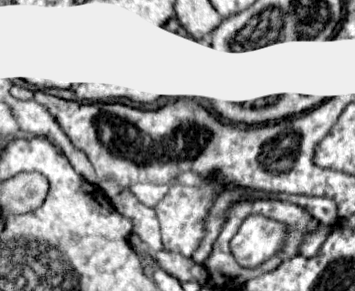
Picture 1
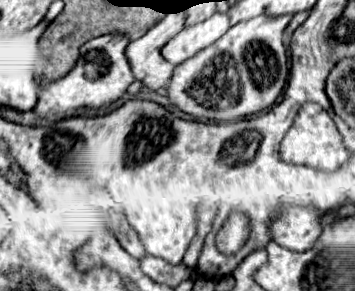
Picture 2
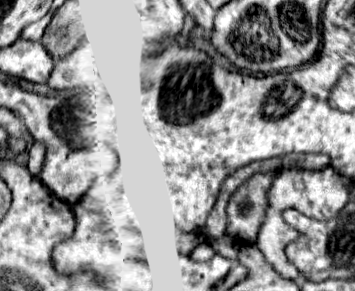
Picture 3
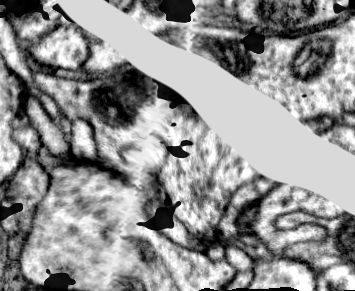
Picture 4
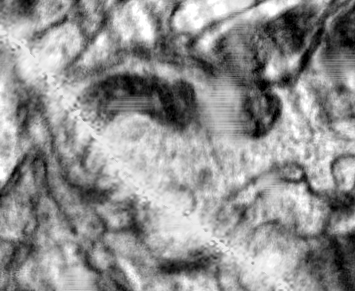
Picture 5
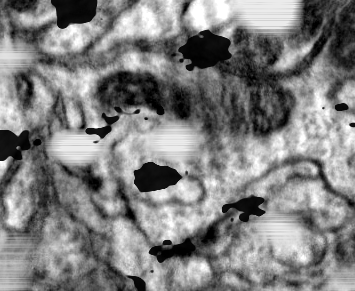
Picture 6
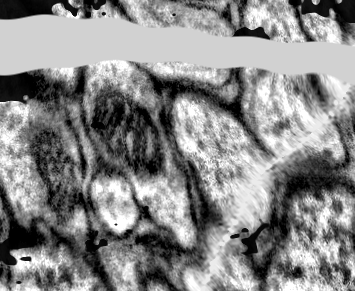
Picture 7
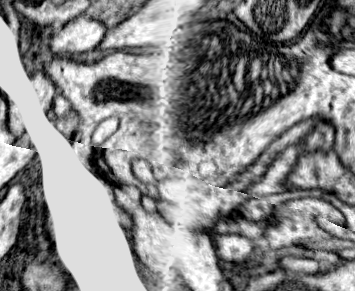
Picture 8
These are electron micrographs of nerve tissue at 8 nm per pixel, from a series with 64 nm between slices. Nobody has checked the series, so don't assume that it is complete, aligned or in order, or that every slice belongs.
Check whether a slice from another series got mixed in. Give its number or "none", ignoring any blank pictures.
7

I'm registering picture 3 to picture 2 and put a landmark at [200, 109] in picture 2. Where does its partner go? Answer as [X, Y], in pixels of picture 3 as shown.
[238, 65]

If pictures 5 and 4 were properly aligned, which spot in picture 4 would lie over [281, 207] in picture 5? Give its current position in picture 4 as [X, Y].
[306, 196]

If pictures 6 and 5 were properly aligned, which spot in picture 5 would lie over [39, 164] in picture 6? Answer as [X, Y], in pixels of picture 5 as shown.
[39, 178]

